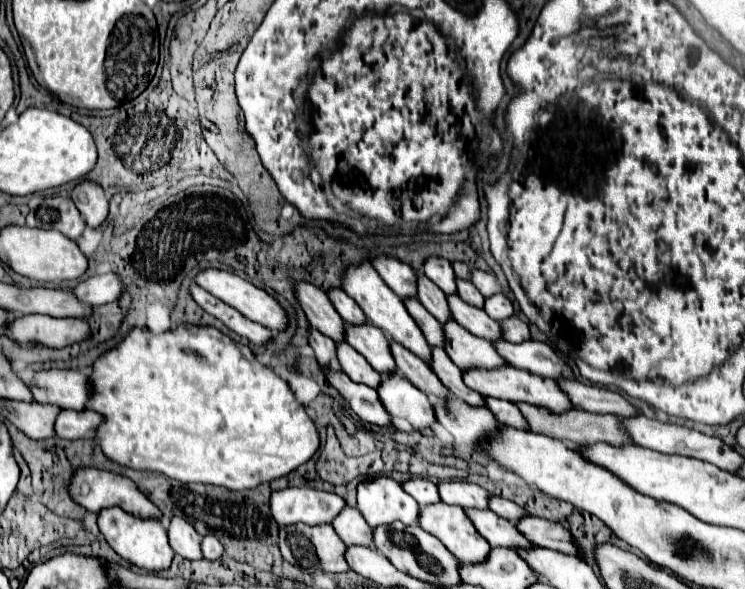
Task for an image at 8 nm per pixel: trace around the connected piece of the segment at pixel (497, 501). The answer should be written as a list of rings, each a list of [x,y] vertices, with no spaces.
[[[492,497],[490,509],[492,509],[496,515],[500,515],[500,517],[504,517],[504,519],[508,519],[508,521],[520,521],[522,517],[528,515],[520,505],[516,505],[516,503],[510,501],[510,499],[502,499],[502,497]]]

